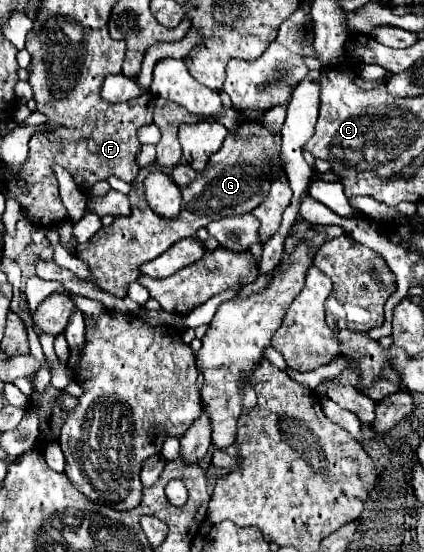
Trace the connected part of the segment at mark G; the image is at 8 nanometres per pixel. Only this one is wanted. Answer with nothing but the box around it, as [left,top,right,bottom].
[77,121,283,297]

